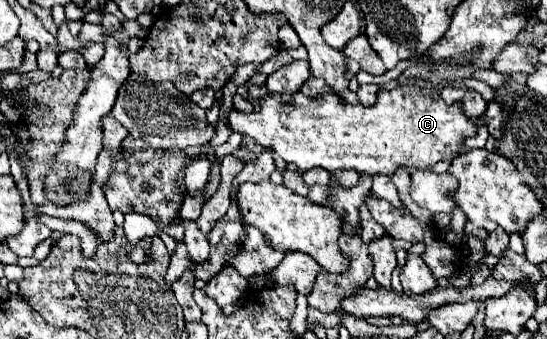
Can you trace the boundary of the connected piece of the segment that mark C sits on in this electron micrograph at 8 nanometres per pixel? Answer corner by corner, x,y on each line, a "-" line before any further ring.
414,85
396,87
392,91
380,89
378,103
370,107
364,107
360,103
352,105
348,101
342,101
334,93
326,93
322,99
306,97
302,93
292,93
288,103
282,103
280,95
268,95
264,99
258,99
258,109
254,109
252,113
230,109
228,127
232,129
232,133
250,137
264,149
274,151
286,163
294,163
300,173
312,167
324,167
330,173
336,173
340,169
354,169
366,175
388,175
388,177
400,167
432,169
438,161
460,155
462,143
478,133
478,125
464,113
460,101
446,105
438,93

